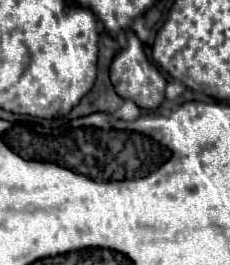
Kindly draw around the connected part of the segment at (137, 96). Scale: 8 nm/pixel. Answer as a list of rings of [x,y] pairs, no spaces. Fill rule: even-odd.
[[[132,31],[128,33],[128,45],[126,45],[126,49],[122,49],[120,53],[116,53],[114,59],[112,59],[112,65],[110,65],[110,81],[112,81],[112,85],[114,85],[114,89],[116,89],[116,93],[120,97],[132,99],[142,109],[156,109],[164,101],[166,79],[150,63],[144,52],[143,44]]]

